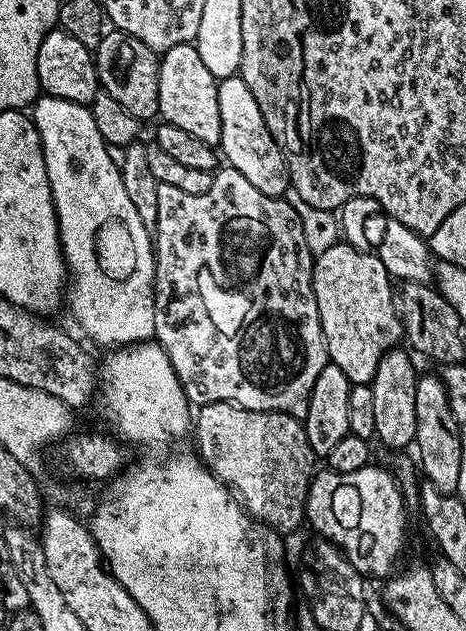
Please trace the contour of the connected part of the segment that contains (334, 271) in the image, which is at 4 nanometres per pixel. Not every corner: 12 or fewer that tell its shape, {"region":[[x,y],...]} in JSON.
{"region":[[340,243],[311,267],[330,364],[370,385],[404,340],[378,255]]}

